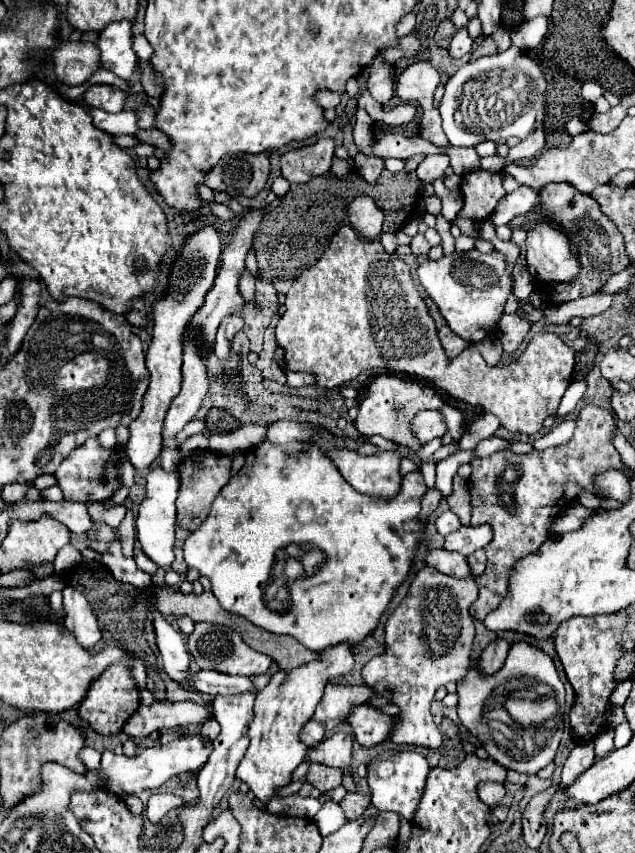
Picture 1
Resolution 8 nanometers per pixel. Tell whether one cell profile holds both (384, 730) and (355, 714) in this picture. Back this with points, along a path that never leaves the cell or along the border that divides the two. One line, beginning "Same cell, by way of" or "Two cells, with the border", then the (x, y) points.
Same cell, by way of (370, 722)

